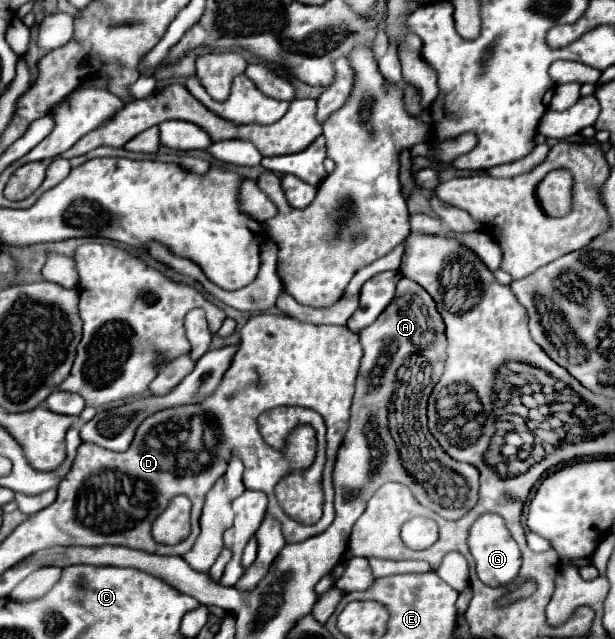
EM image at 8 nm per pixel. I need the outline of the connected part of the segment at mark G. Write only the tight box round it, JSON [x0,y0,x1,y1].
[467,514,521,586]

